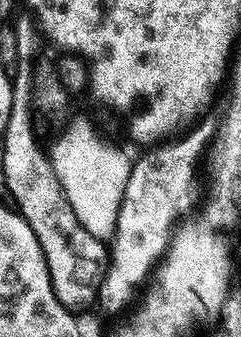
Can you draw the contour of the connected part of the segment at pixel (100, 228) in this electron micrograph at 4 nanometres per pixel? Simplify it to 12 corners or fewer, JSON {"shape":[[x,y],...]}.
{"shape":[[75,120],[47,155],[83,226],[109,242],[134,161]]}

